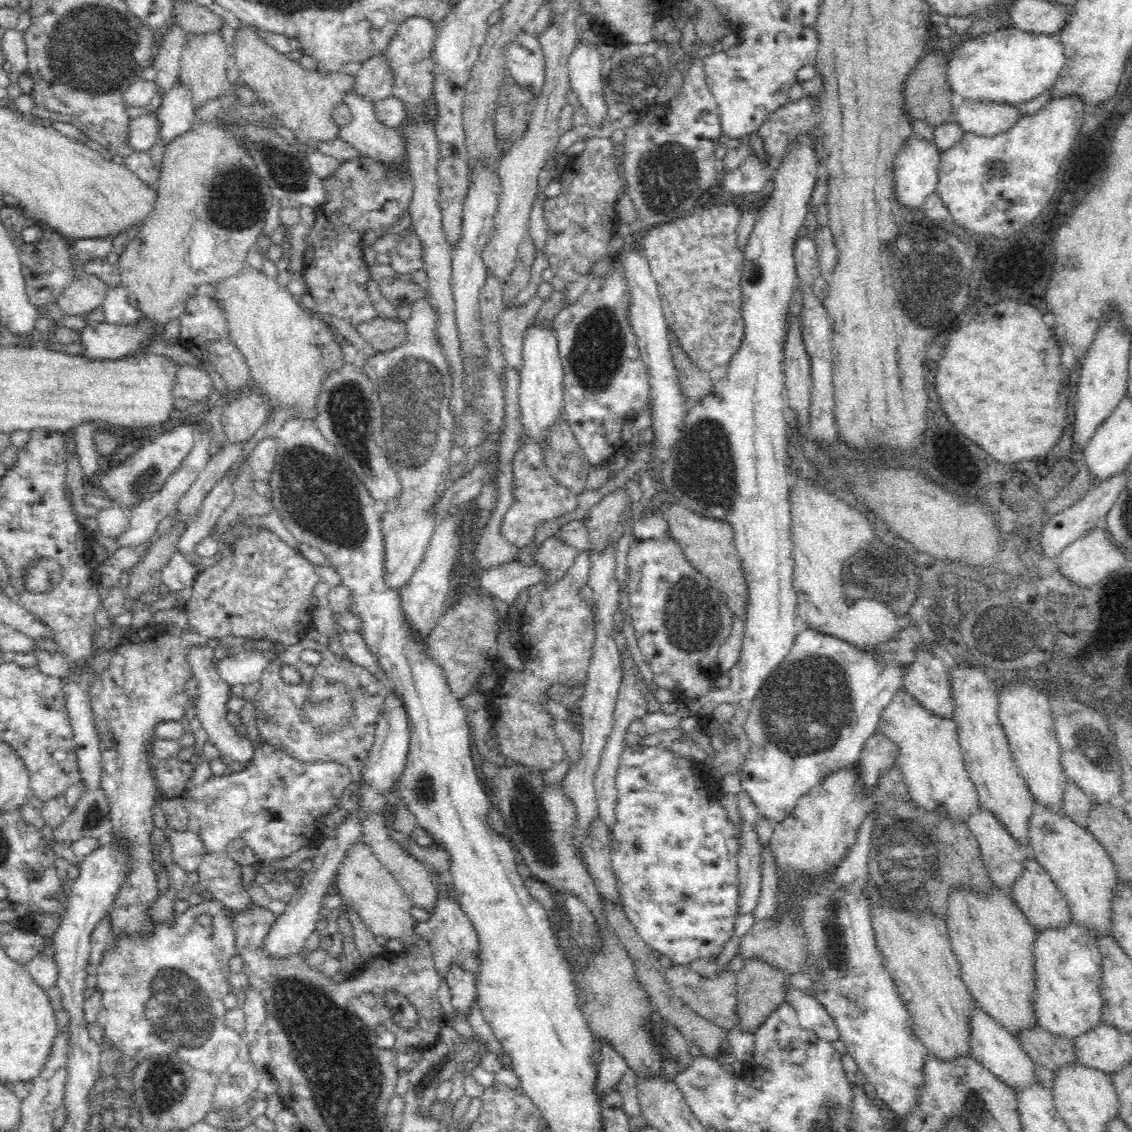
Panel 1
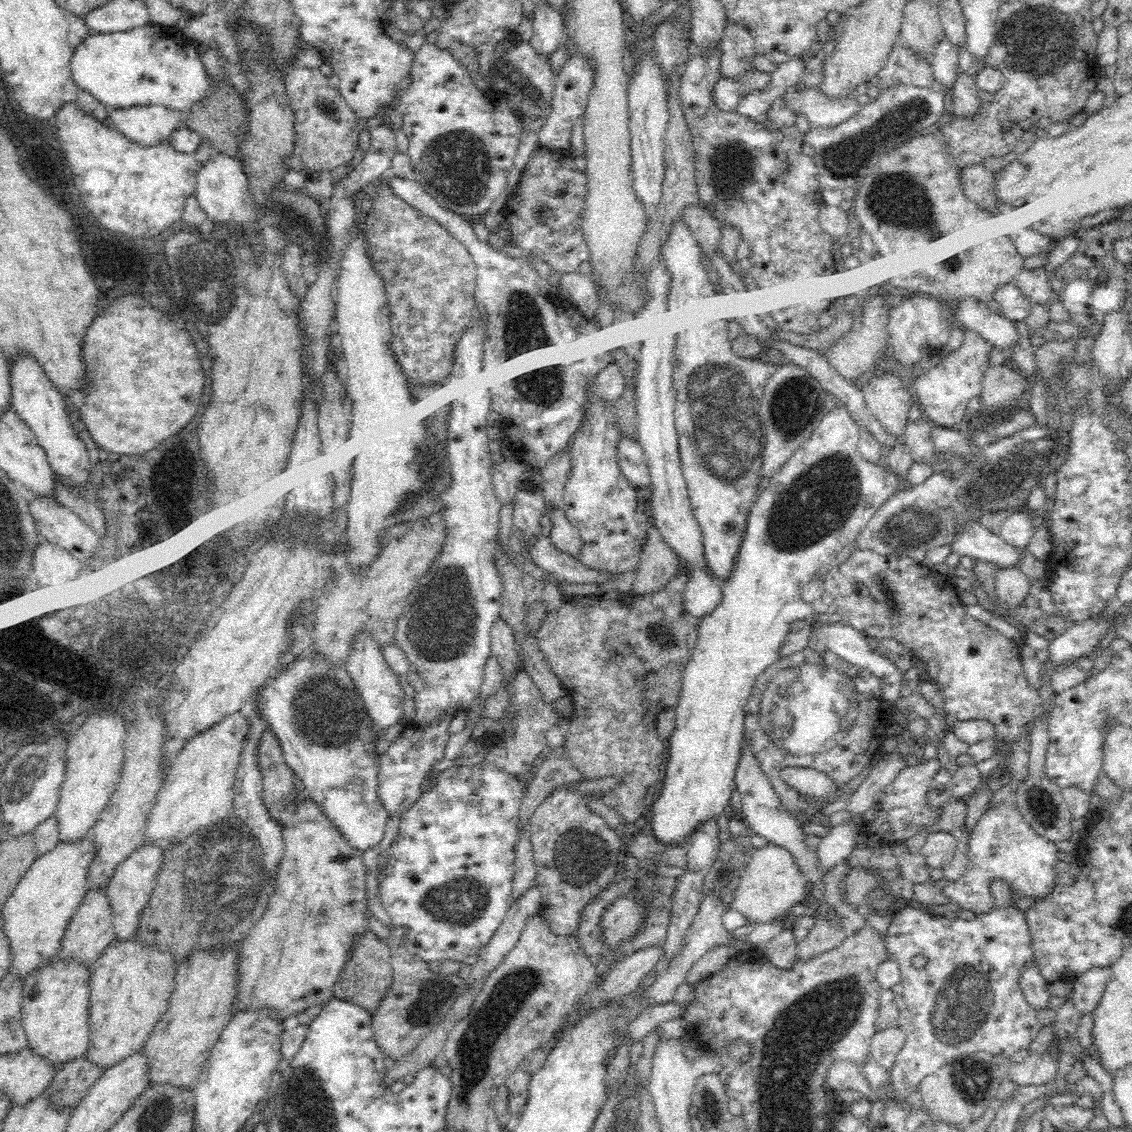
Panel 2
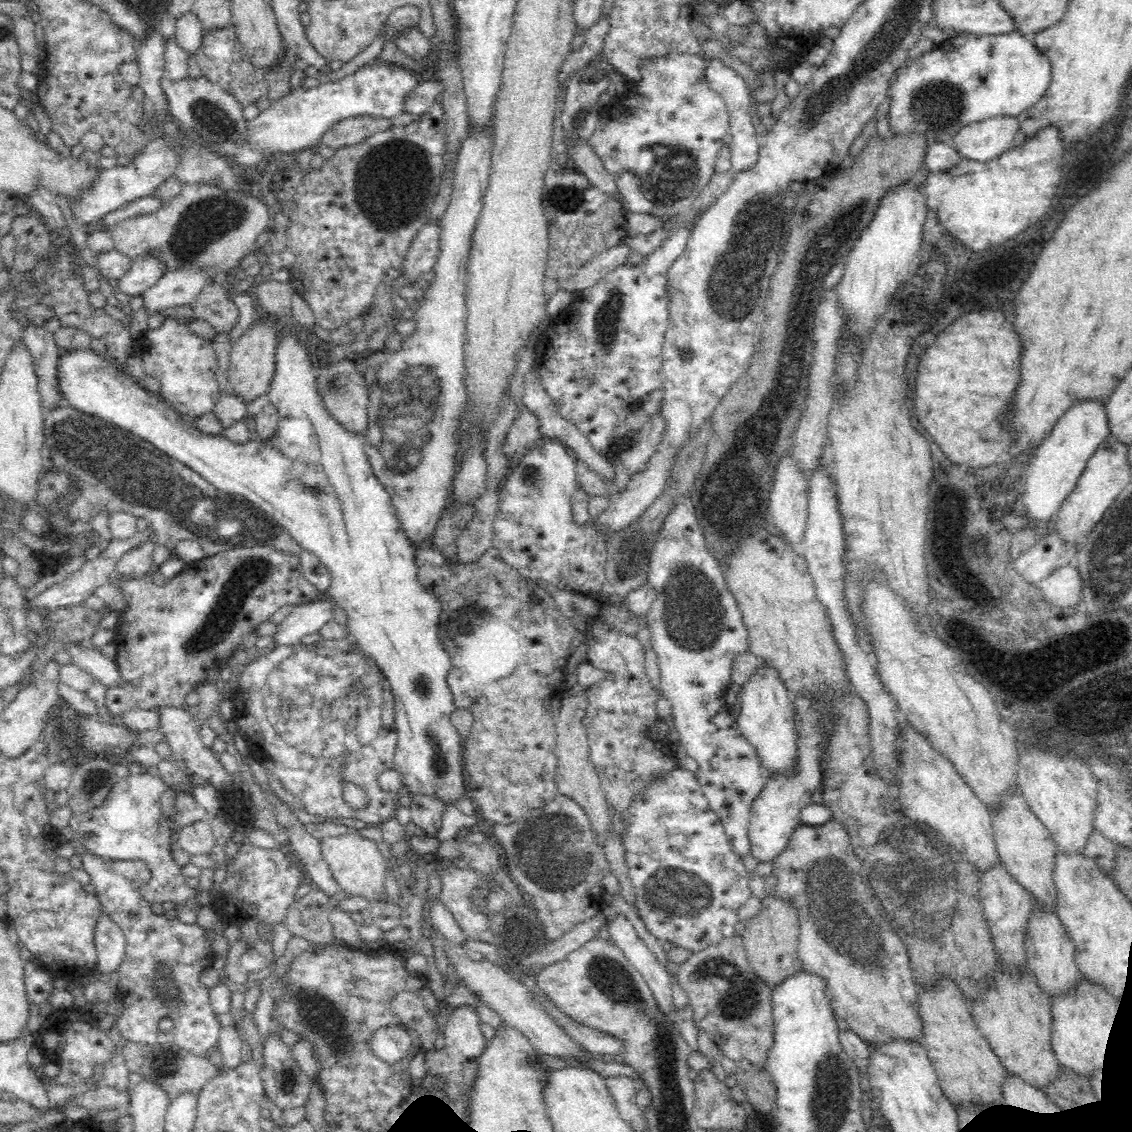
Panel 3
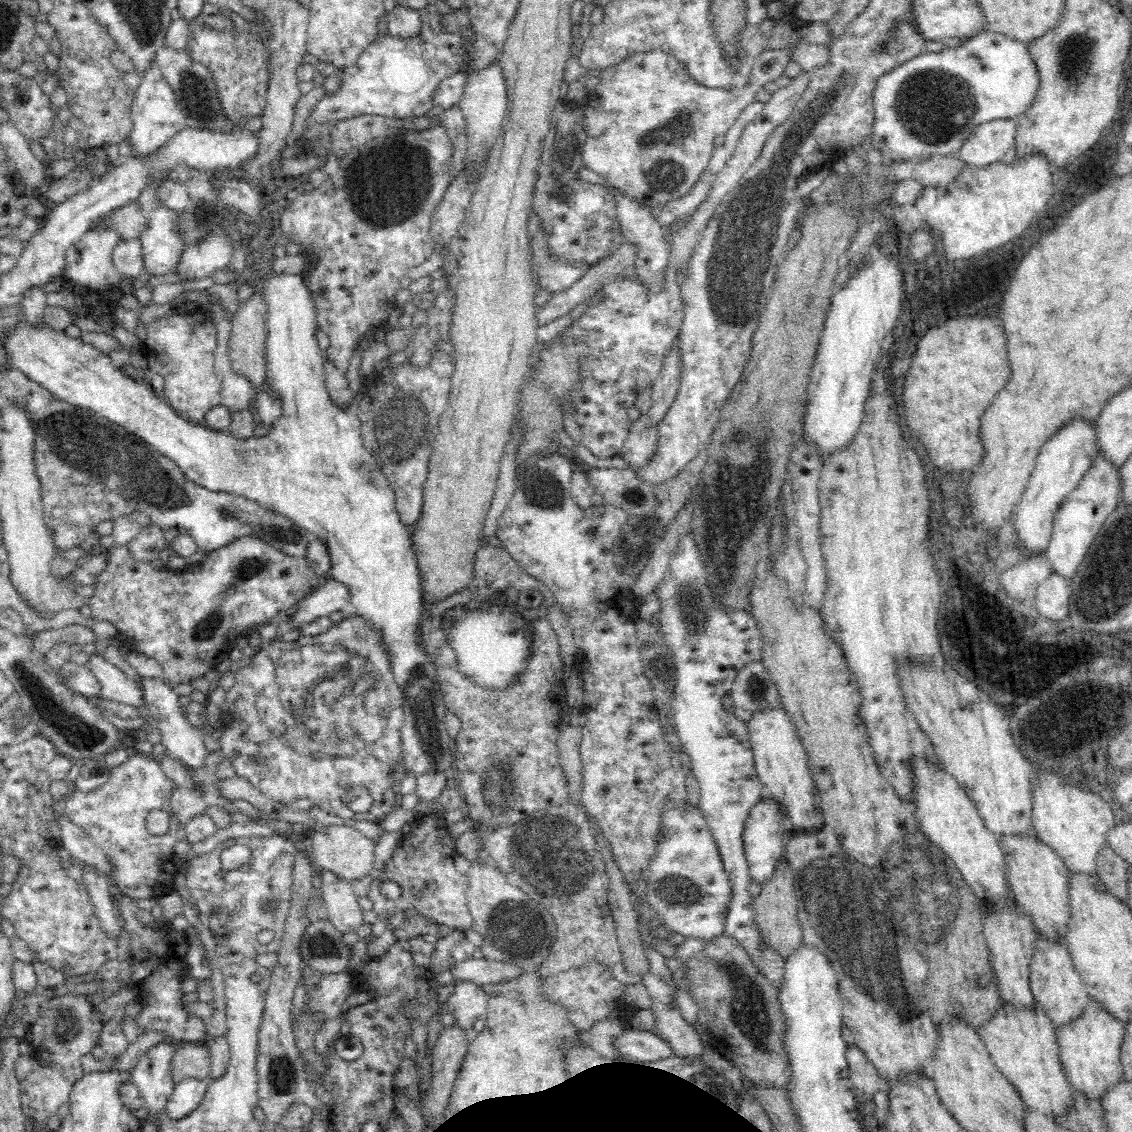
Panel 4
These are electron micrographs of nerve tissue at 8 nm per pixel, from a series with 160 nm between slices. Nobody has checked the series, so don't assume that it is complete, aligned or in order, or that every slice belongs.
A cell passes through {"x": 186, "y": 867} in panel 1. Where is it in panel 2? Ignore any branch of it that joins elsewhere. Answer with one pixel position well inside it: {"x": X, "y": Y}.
{"x": 939, "y": 847}

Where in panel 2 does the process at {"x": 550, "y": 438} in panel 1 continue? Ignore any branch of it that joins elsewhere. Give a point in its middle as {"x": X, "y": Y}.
{"x": 556, "y": 475}

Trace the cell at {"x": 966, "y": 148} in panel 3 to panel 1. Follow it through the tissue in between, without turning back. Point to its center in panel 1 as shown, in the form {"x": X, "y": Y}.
{"x": 984, "y": 117}

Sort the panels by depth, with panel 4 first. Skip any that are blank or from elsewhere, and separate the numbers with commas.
4, 3, 2, 1

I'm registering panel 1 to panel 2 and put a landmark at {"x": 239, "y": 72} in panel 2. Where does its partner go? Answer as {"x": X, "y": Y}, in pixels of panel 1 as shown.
{"x": 890, "y": 77}

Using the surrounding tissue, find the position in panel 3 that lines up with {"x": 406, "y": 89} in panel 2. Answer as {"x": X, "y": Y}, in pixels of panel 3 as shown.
{"x": 722, "y": 96}

